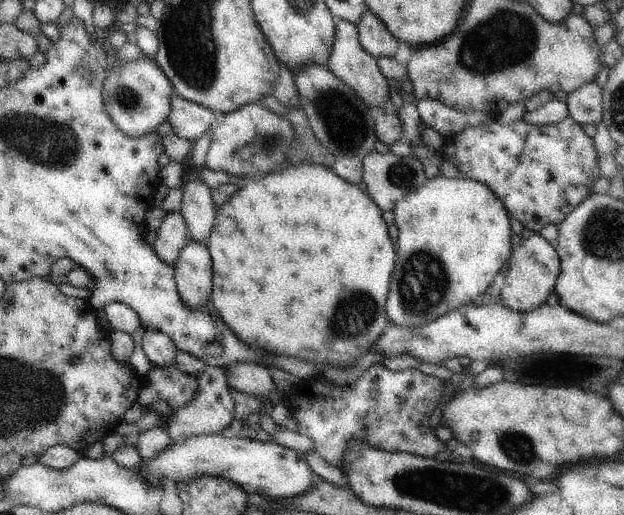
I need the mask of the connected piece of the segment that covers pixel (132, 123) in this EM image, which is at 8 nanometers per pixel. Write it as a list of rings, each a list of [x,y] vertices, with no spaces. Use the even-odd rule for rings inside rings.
[[[150,57],[118,63],[108,70],[103,84],[102,98],[106,112],[126,136],[140,138],[157,132],[158,126],[168,120],[173,86],[162,69]]]

